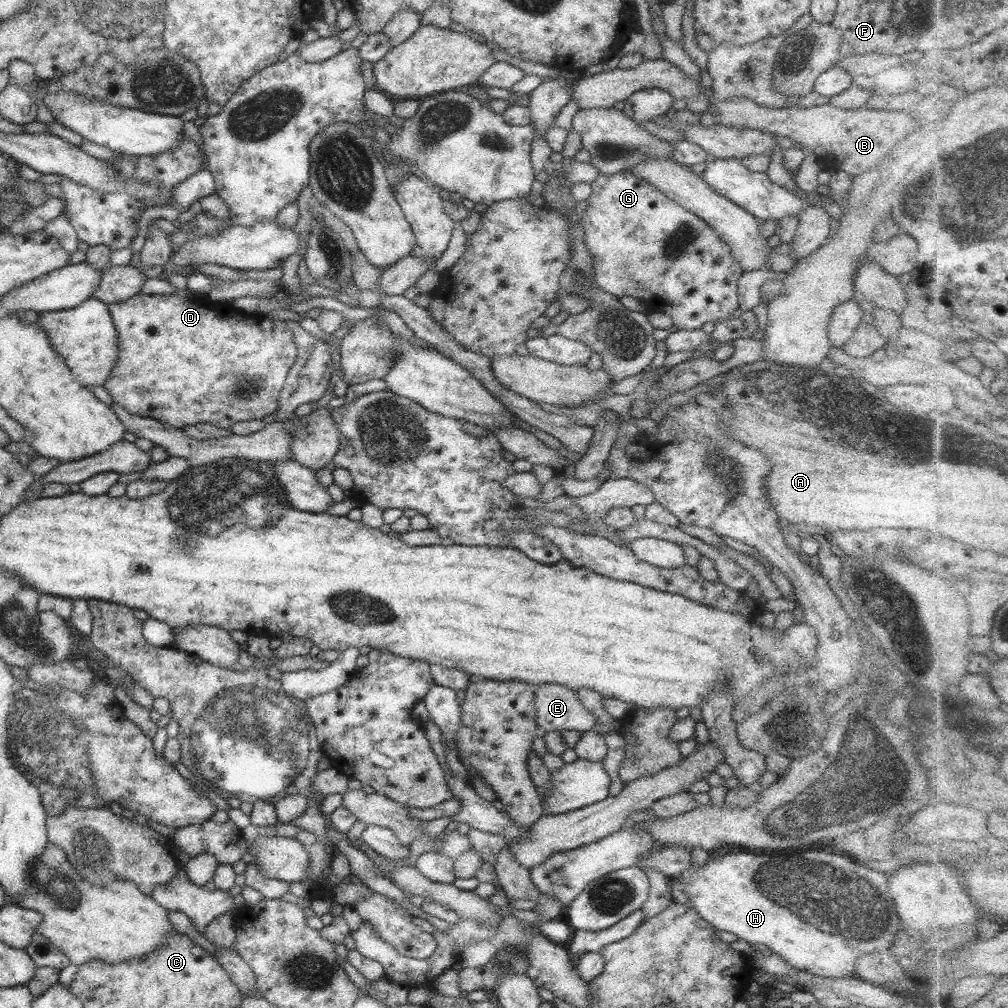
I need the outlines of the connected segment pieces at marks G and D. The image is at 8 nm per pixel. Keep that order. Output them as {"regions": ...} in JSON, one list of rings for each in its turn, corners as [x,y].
{"regions":[[[[629,170],[597,175],[591,182],[592,194],[581,219],[584,242],[592,256],[594,285],[620,298],[634,296],[647,306],[648,312],[669,314],[680,330],[701,329],[708,322],[728,320],[739,308],[738,281],[742,268],[732,257],[731,248],[702,218],[692,214],[652,184],[636,178]]],[[[140,292],[119,303],[110,303],[107,306],[114,326],[116,326],[116,332],[118,332],[118,348],[120,351],[118,351],[117,363],[114,363],[114,367],[110,369],[110,375],[104,383],[104,388],[110,393],[114,403],[124,407],[130,414],[156,419],[164,425],[172,425],[181,429],[198,423],[210,423],[220,428],[229,429],[230,426],[240,421],[261,420],[279,409],[280,391],[283,389],[288,373],[297,359],[297,348],[293,341],[292,330],[284,321],[270,319],[260,312],[247,313],[238,310],[233,307],[232,302],[215,303],[199,296],[184,293],[152,295]]]]}

